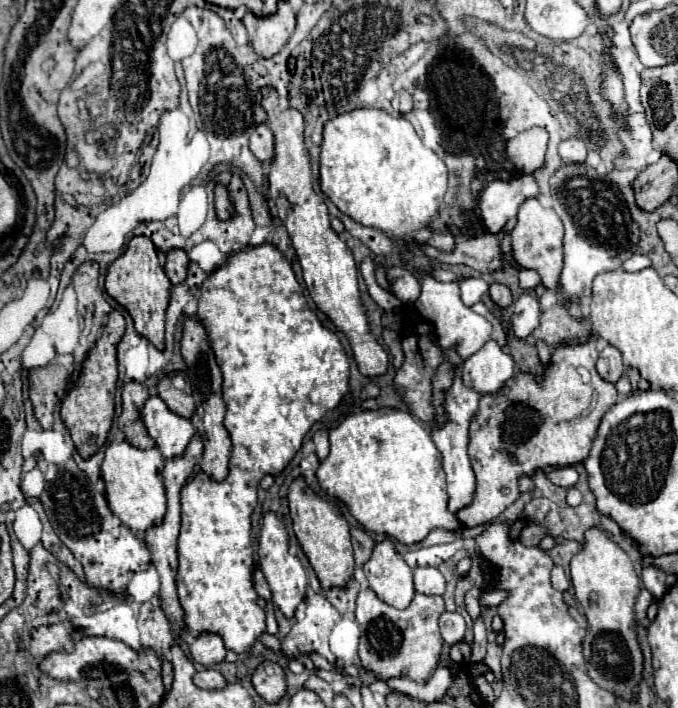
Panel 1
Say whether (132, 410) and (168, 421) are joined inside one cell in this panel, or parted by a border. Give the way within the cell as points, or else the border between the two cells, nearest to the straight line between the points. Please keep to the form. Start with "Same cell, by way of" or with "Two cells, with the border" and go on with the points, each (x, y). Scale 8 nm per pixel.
Two cells, with the border (152, 393), (150, 398), (148, 398), (148, 401), (144, 404), (142, 416), (147, 431), (149, 432), (149, 435), (155, 440), (155, 447)

